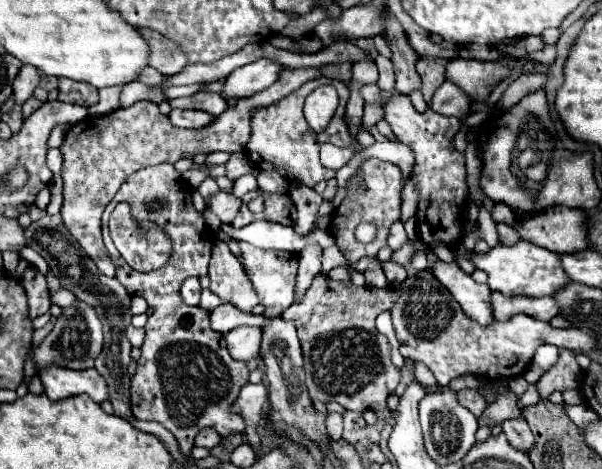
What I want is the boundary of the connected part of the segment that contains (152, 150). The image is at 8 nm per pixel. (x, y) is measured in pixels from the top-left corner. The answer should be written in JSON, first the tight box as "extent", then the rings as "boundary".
{"extent":[47,63,351,277],"boundary":[[[341,63],[337,67],[323,67],[323,69],[283,69],[279,73],[279,79],[267,87],[265,91],[255,93],[251,99],[241,99],[233,107],[229,107],[225,113],[221,113],[211,127],[203,127],[199,131],[187,131],[173,127],[165,115],[159,113],[159,107],[149,101],[139,101],[131,105],[129,109],[117,109],[103,117],[87,115],[83,121],[71,124],[57,125],[52,130],[47,141],[48,148],[58,148],[61,145],[63,153],[63,207],[61,217],[65,221],[67,231],[79,241],[79,245],[85,249],[85,253],[95,261],[99,271],[107,277],[115,277],[115,265],[109,259],[109,253],[105,249],[105,243],[101,239],[101,215],[107,207],[107,203],[113,199],[117,189],[121,187],[123,179],[127,175],[147,167],[147,165],[159,165],[159,163],[175,163],[179,161],[181,153],[187,151],[191,155],[197,153],[213,153],[213,151],[225,151],[235,153],[243,151],[249,135],[251,135],[251,115],[259,107],[269,107],[275,101],[283,99],[291,91],[299,89],[303,83],[319,77],[319,75],[331,75],[331,79],[343,81],[347,87],[351,87],[351,63]]]}

